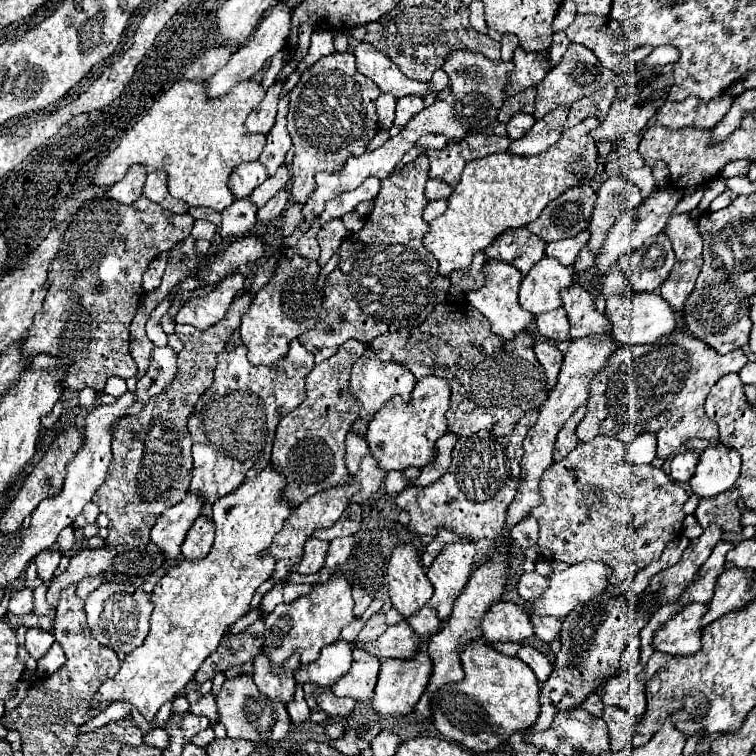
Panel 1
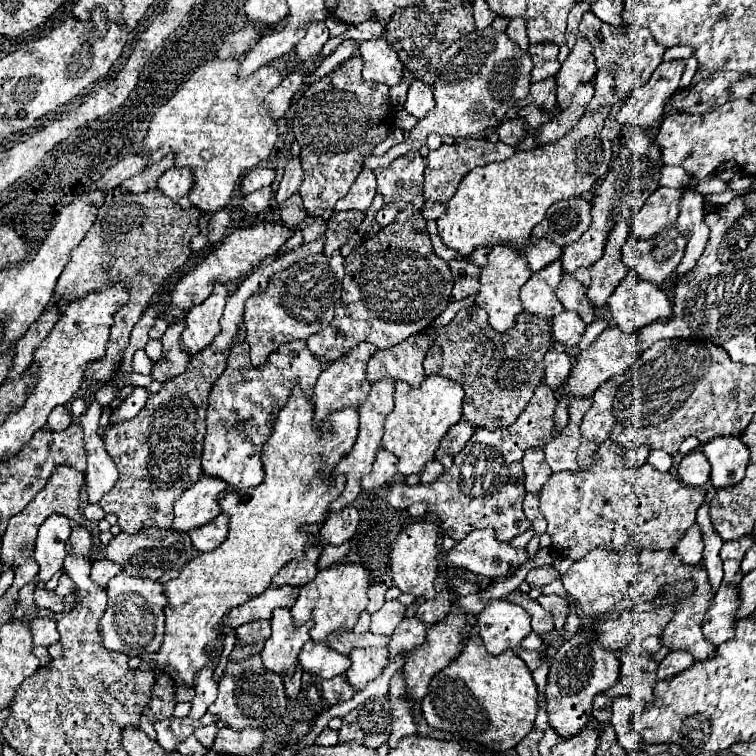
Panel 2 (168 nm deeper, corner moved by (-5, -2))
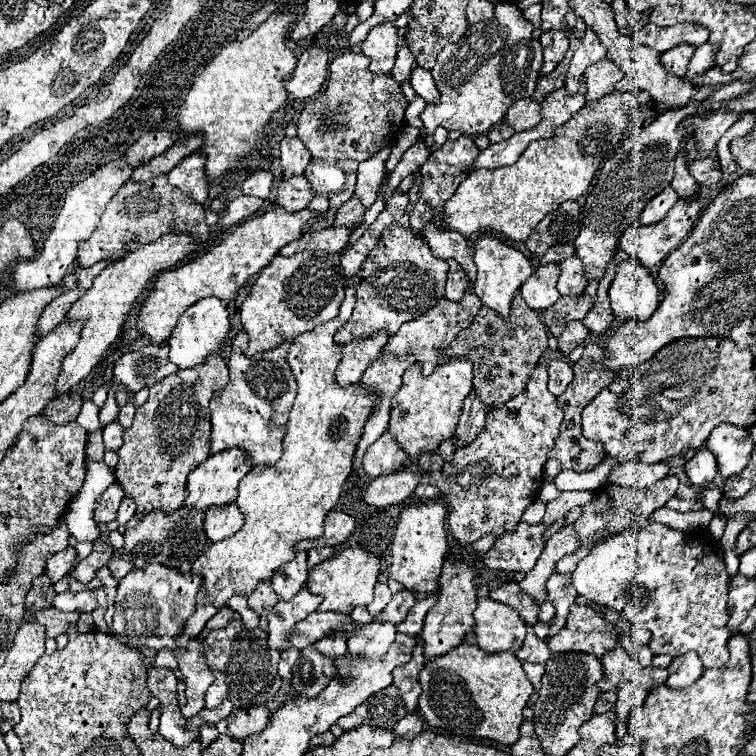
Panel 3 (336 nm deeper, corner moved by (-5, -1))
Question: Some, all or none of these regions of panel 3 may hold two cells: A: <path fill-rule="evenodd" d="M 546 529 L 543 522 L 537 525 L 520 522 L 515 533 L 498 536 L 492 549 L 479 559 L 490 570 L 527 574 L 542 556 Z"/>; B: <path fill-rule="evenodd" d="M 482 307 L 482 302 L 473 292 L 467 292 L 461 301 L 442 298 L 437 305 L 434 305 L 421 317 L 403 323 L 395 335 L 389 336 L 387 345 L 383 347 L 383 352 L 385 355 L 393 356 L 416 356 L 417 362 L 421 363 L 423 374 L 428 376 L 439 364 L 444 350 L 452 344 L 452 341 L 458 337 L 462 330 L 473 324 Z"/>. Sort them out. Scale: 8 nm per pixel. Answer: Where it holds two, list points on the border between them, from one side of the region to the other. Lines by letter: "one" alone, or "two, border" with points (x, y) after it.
A: one
B: one

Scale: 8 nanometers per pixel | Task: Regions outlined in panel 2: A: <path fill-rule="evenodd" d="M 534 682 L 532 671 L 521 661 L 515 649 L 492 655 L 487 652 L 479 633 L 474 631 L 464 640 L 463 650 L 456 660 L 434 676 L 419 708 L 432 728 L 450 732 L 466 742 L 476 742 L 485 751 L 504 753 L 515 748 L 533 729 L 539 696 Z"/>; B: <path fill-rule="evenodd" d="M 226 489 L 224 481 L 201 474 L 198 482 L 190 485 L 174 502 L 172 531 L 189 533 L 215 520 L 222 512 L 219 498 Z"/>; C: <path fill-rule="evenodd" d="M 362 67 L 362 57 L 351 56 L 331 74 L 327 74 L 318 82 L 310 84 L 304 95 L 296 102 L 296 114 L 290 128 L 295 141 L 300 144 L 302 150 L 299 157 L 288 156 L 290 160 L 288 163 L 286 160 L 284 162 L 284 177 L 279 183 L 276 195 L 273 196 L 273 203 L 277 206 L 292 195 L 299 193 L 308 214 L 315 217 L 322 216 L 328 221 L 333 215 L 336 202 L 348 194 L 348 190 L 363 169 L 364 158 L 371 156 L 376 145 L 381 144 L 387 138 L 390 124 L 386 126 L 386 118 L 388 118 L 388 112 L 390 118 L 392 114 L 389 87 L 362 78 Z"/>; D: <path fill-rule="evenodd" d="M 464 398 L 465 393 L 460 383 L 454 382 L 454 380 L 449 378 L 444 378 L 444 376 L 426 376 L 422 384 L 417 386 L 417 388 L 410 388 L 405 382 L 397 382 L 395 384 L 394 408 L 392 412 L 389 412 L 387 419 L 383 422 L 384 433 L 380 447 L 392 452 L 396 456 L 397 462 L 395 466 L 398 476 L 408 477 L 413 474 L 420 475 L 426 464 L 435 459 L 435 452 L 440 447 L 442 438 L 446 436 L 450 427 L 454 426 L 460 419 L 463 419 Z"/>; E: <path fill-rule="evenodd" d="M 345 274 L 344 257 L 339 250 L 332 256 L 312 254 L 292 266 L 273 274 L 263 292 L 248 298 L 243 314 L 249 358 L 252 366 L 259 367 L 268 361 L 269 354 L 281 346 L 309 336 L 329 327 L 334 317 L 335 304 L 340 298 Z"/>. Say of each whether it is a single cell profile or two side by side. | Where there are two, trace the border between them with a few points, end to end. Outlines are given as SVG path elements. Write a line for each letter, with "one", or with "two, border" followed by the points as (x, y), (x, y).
A: one
B: one
C: two, border (299, 157), (302, 179), (297, 189), (298, 192)
D: one
E: one

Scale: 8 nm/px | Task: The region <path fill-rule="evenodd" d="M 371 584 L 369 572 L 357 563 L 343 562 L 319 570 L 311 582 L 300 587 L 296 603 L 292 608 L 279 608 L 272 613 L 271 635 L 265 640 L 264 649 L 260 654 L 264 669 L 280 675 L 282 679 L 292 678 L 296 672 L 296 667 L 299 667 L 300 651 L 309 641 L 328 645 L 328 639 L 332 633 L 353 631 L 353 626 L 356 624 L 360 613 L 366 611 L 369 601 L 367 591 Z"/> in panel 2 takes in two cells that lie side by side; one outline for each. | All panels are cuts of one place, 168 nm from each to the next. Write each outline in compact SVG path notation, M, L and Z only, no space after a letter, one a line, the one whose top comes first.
M340 563L329 566L323 570L319 570L316 576L308 584L300 587L299 594L297 594L296 603L290 609L290 616L294 626L300 627L303 624L311 623L310 637L311 642L323 643L328 645L329 636L332 633L341 633L353 631L353 626L356 624L360 613L365 612L368 604L368 587L371 586L371 576L367 569L364 569L357 563Z
M279 608L272 613L271 635L265 640L260 654L264 669L278 674L282 679L294 676L299 667L299 654L311 641L311 623L294 626L289 608Z

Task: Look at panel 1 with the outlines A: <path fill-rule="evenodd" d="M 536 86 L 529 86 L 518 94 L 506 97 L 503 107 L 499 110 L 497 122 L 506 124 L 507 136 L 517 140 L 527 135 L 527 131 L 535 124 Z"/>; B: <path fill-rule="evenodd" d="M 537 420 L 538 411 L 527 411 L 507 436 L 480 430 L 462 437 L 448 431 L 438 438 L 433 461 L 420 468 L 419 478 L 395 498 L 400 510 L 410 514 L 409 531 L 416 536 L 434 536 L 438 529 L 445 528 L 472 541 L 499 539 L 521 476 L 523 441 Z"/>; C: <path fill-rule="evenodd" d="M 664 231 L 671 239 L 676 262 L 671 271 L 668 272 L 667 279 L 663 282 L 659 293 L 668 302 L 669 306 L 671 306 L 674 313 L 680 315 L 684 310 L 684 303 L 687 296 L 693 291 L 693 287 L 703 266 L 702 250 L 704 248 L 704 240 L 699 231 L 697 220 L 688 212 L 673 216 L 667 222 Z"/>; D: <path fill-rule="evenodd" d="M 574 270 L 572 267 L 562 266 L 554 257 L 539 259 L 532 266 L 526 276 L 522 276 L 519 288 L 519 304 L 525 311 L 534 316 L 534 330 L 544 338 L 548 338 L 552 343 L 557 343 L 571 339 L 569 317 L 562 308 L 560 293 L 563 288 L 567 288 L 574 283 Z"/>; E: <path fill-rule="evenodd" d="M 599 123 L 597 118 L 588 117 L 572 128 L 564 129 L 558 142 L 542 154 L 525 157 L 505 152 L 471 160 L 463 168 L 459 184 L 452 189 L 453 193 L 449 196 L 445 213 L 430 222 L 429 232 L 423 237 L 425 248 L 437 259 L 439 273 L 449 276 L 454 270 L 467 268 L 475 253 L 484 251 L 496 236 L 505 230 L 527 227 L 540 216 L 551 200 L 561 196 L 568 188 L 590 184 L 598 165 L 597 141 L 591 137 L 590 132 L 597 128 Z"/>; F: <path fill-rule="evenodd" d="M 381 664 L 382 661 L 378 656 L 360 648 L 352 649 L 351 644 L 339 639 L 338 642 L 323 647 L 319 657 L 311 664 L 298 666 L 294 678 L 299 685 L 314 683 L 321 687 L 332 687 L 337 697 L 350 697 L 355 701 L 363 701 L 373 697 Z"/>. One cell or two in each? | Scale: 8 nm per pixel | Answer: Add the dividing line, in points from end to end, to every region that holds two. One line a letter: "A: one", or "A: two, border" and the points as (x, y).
A: two, border (532, 114), (517, 112), (506, 124)
B: two, border (458, 437), (452, 448), (451, 459), (447, 469), (429, 485), (411, 485)
C: one
D: two, border (561, 307), (543, 311), (534, 317)
E: one
F: two, border (352, 649), (350, 666), (334, 682), (332, 687)

